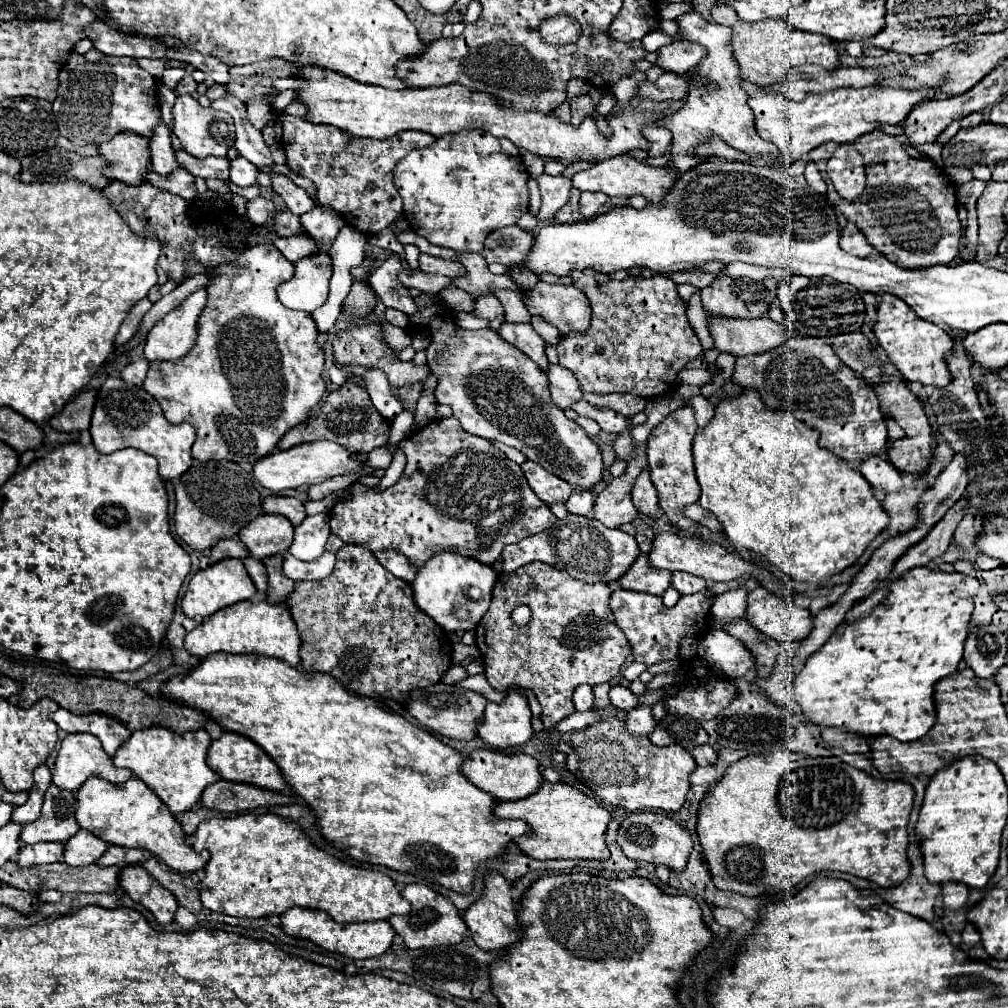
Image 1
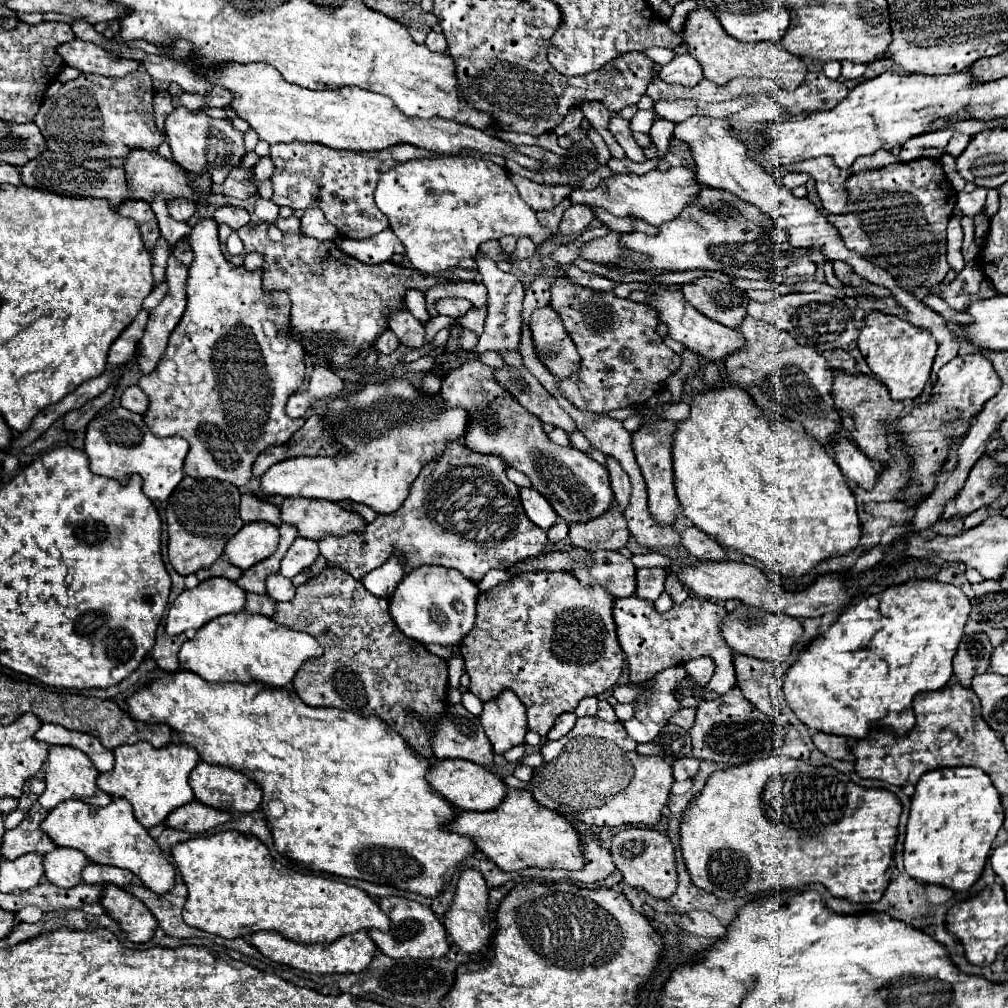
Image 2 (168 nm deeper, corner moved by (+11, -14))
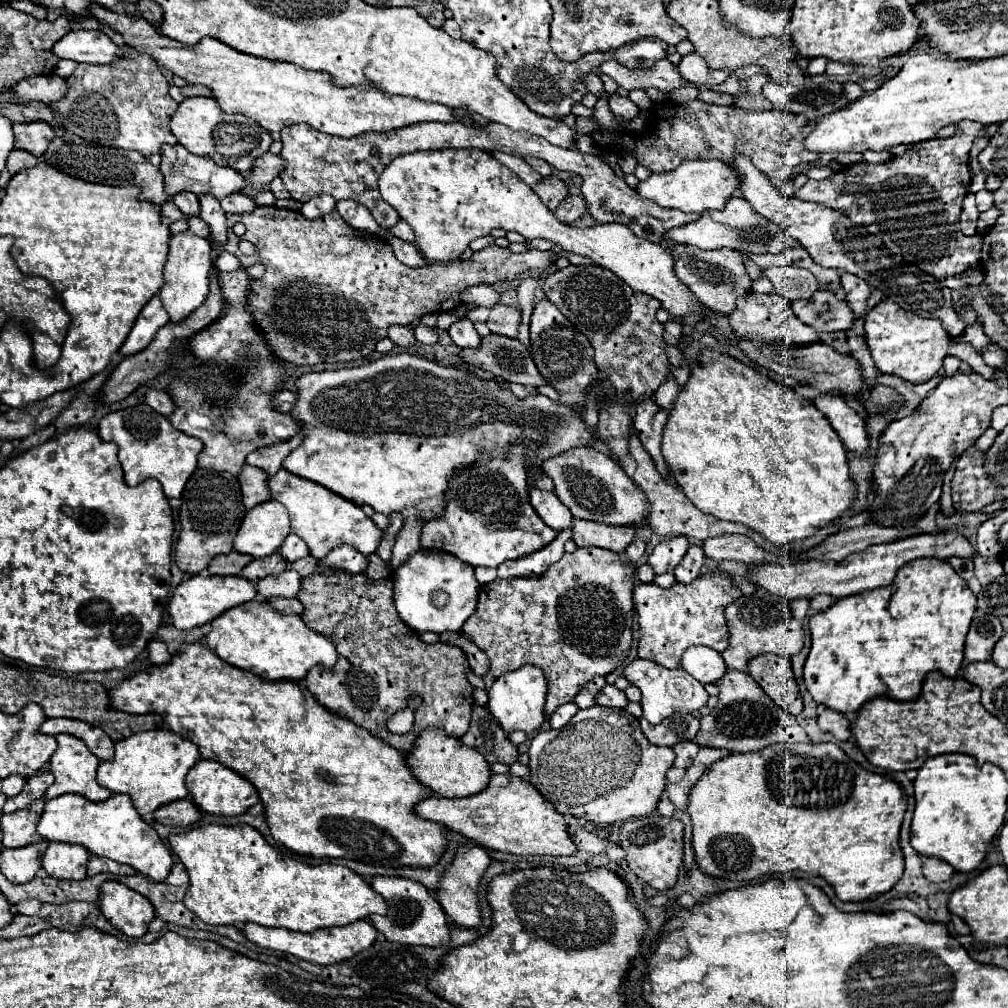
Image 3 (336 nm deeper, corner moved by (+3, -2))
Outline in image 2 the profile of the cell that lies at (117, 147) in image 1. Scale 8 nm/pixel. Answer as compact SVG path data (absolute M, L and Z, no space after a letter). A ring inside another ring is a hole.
M131 150L125 158L123 158L123 170L125 170L125 180L129 184L129 198L133 200L153 200L153 192L157 192L157 188L161 188L161 192L165 192L165 200L169 198L189 198L195 202L207 202L209 198L209 186L211 186L211 178L209 174L201 174L195 180L195 188L201 194L199 198L193 196L193 190L187 182L185 170L169 160L165 160L163 156L159 156L157 152L147 152L147 150Z

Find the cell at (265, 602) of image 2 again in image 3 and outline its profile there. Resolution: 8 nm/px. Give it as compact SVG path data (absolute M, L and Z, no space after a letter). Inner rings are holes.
M293 598L293 600L271 600L269 604L281 614L297 614L297 616L303 614L303 604L297 598Z

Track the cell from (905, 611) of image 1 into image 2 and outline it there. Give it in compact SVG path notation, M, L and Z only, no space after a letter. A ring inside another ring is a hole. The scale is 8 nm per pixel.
M909 580L863 596L857 604L849 604L831 628L817 636L789 668L783 682L789 708L813 732L829 732L853 740L865 740L873 730L907 736L915 726L911 706L915 694L939 690L951 678L951 660L963 638L969 610L969 598L957 586L937 580Z

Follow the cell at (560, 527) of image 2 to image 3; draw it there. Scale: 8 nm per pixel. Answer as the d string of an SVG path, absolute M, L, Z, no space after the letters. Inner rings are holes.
M567 528L565 532L557 534L557 540L549 544L549 548L543 548L541 552L533 554L531 558L525 560L511 560L509 564L501 564L497 568L499 578L519 578L519 576L541 576L549 570L551 564L555 564L563 556L563 544L571 538L571 530Z

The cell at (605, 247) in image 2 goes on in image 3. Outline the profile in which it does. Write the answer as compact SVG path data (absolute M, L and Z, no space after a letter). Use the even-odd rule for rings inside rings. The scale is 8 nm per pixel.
M461 148L461 150L425 150L425 152L411 152L411 154L397 156L379 176L379 192L383 200L393 210L397 210L397 214L413 228L417 236L415 246L423 252L423 256L429 262L453 262L465 252L471 240L487 236L493 228L503 228L503 230L519 232L527 240L545 238L553 244L559 244L567 252L591 258L593 264L611 270L633 290L657 298L673 318L683 318L695 310L705 310L703 304L695 304L695 296L691 294L691 290L677 280L673 272L673 256L669 254L667 248L663 248L661 244L647 242L635 236L633 232L629 232L629 228L625 228L623 224L615 224L615 222L595 224L589 228L575 228L575 226L561 224L555 218L555 214L547 210L545 204L541 204L539 196L529 186L521 184L521 180L513 176L509 168L493 160L489 152L483 152L477 148L471 148L471 150Z

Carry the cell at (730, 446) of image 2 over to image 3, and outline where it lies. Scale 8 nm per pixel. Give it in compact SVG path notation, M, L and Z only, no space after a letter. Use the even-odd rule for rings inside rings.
M705 348L699 352L697 356L697 362L693 364L693 370L689 374L689 380L687 384L681 388L677 400L673 402L673 408L669 410L669 420L665 424L665 430L663 430L663 456L667 460L667 466L669 466L669 472L673 476L673 480L679 484L679 488L685 492L685 496L697 506L701 508L703 512L709 512L711 516L717 516L717 518L723 518L723 520L729 520L729 522L739 522L739 524L745 524L749 528L753 528L755 532L759 532L761 536L765 536L769 542L773 544L791 544L791 542L799 542L799 540L805 540L807 536L811 536L815 530L819 528L825 528L827 524L831 524L841 512L845 512L855 496L857 496L857 490L855 490L855 482L849 478L849 468L847 468L847 450L845 446L841 444L841 438L837 436L837 432L833 430L831 422L827 420L827 416L823 412L819 412L815 408L813 402L809 400L803 400L803 398L797 398L797 394L771 380L769 376L761 374L759 370L755 370L753 366L747 366L743 362L739 362L737 358L731 358L727 354L721 354L713 348Z

